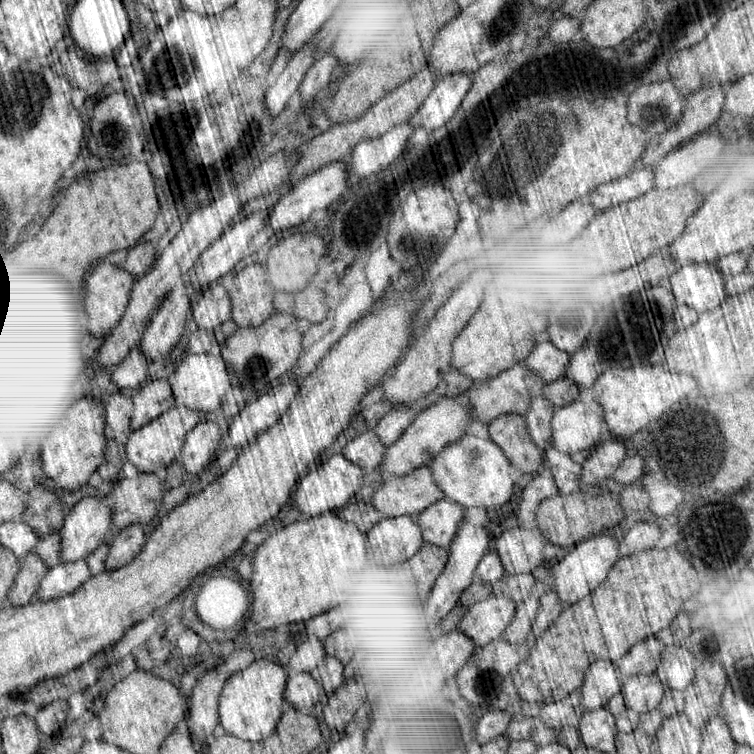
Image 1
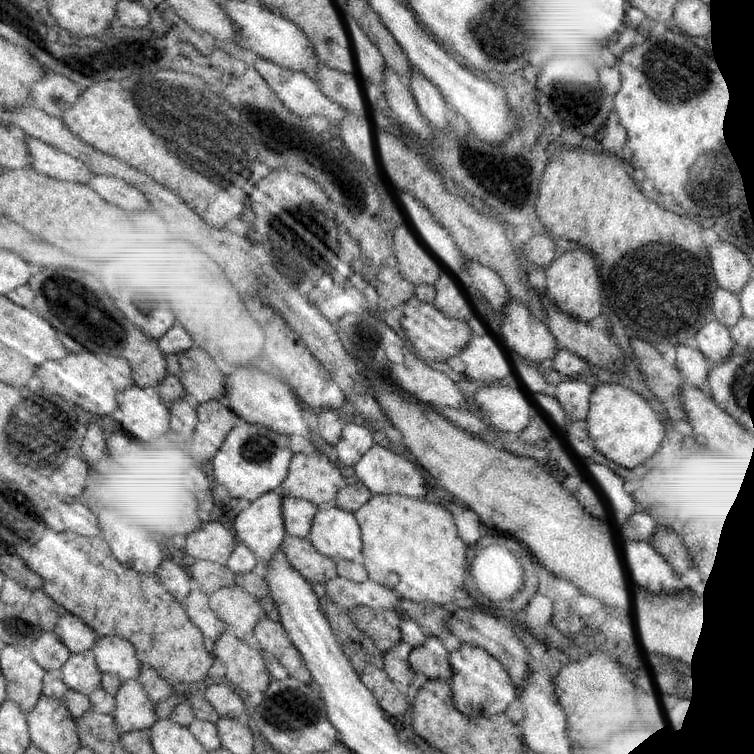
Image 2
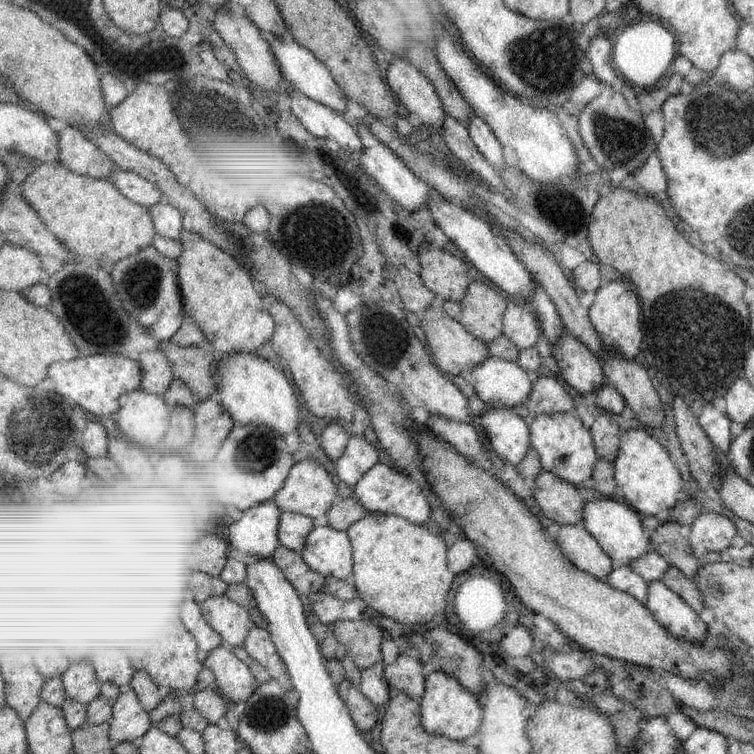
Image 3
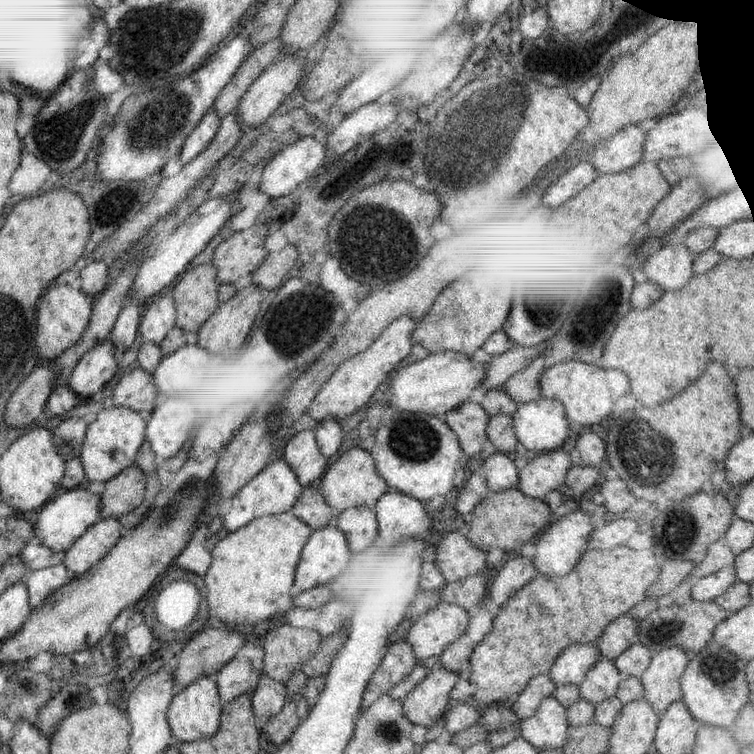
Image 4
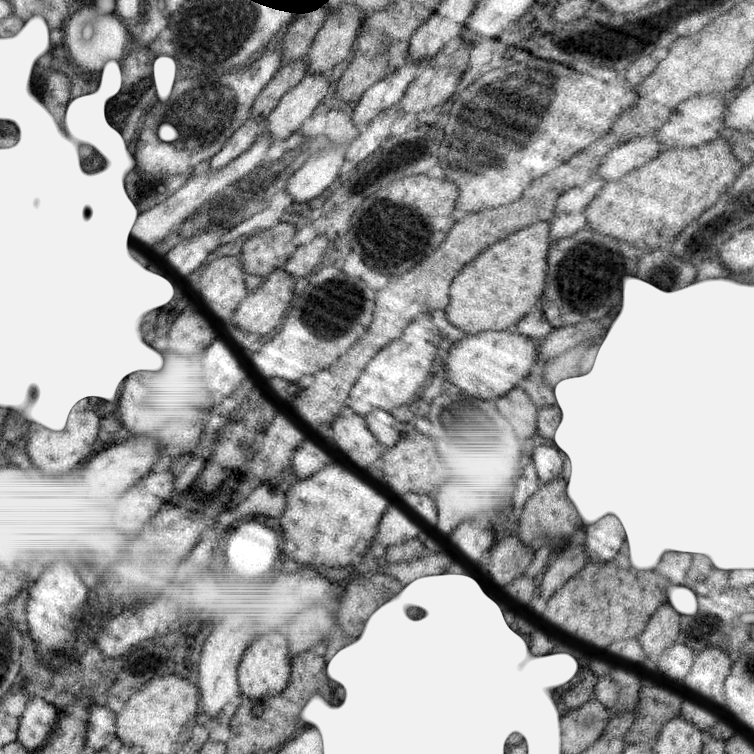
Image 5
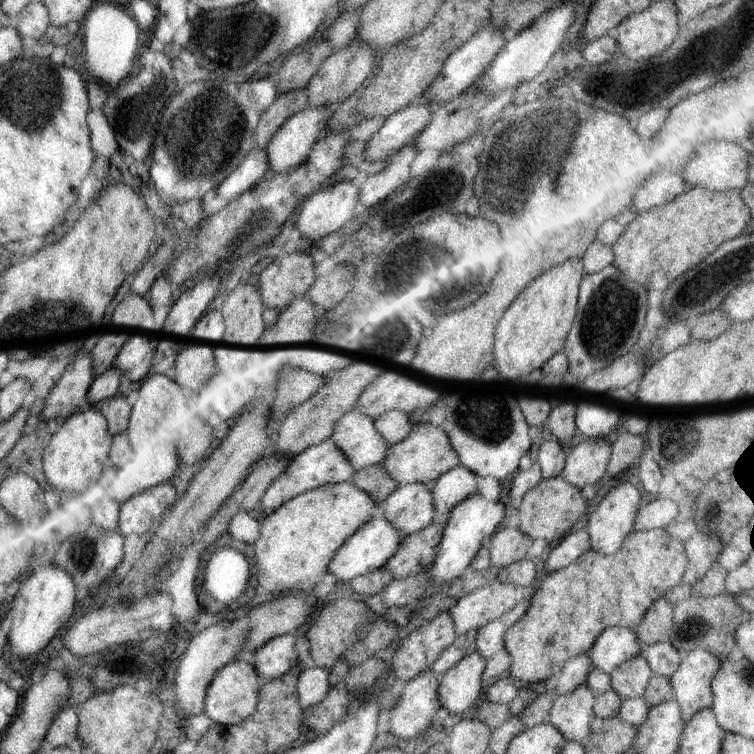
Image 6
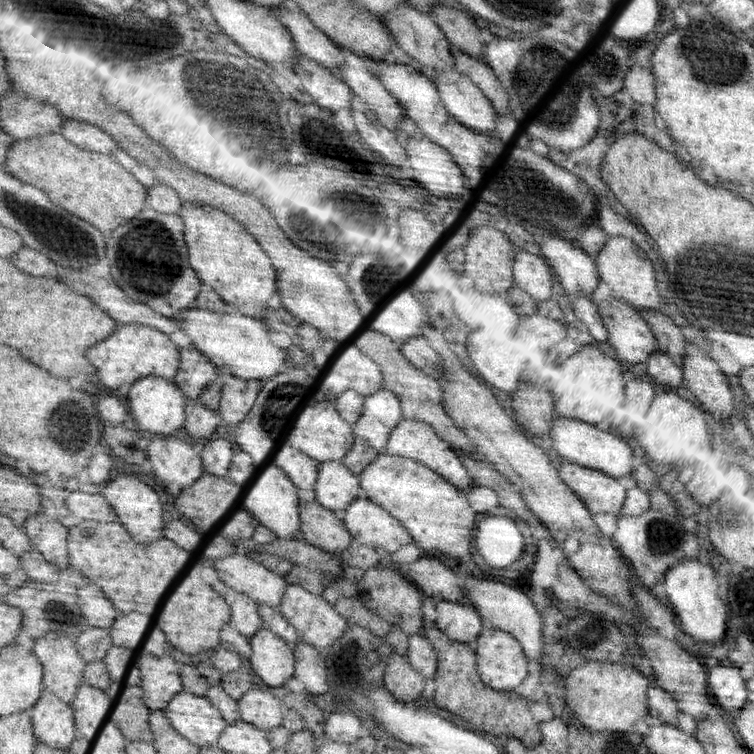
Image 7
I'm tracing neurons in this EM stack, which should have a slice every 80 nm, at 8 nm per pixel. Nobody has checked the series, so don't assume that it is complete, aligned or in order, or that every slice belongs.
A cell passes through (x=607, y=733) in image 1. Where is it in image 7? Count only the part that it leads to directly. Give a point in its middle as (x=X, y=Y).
(x=161, y=679)

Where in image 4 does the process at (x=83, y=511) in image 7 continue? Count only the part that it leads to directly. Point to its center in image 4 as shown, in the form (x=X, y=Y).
(x=613, y=535)

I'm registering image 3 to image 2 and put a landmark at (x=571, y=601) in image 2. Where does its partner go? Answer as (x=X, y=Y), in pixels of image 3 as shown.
(x=553, y=638)

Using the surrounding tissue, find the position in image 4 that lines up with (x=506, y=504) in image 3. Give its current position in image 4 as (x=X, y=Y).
(x=160, y=505)

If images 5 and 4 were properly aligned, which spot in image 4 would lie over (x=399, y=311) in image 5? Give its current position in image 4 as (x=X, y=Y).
(x=372, y=324)

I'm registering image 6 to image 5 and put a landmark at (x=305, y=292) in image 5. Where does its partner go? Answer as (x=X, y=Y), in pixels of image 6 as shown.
(x=323, y=333)

